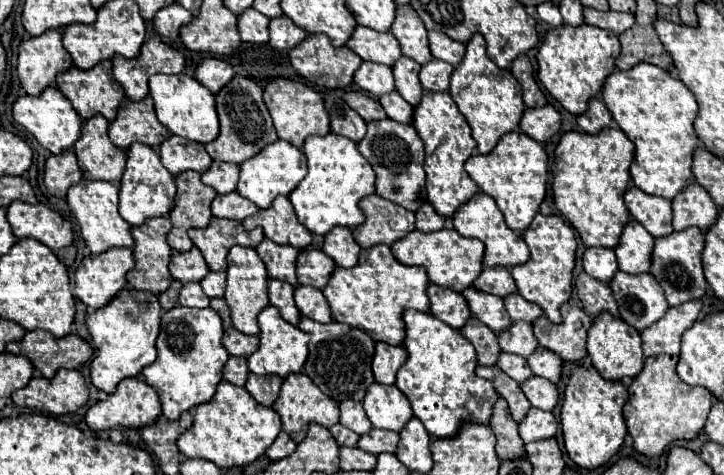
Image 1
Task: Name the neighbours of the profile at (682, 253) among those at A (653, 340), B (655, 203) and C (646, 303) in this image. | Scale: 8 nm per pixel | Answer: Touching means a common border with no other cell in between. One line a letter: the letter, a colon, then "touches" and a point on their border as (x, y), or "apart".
A: touches (685, 301)
B: touches (665, 235)
C: touches (660, 288)

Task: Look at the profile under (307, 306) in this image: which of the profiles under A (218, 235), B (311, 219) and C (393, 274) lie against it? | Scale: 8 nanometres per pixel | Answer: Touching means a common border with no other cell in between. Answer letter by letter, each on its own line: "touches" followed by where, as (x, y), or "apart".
A: apart
B: apart
C: touches (328, 304)

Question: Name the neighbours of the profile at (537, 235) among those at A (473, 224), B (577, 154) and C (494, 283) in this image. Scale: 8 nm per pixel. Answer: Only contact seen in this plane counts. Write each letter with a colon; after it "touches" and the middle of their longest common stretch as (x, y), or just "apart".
A: touches (529, 253)
B: touches (569, 224)
C: touches (513, 279)

